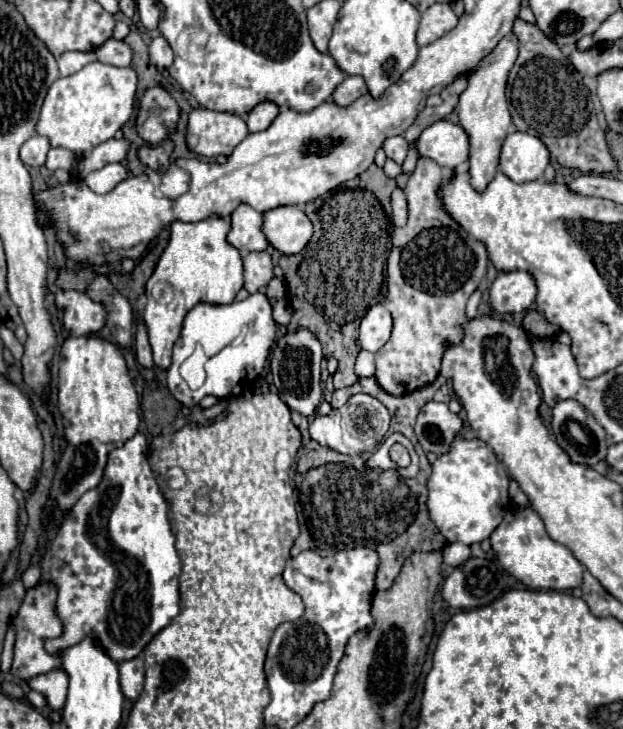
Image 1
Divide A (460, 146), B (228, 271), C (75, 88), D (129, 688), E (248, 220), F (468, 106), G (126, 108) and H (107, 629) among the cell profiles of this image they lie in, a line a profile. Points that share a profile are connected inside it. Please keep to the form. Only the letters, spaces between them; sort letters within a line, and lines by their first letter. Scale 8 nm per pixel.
A
B
C G
D
E
F
H

